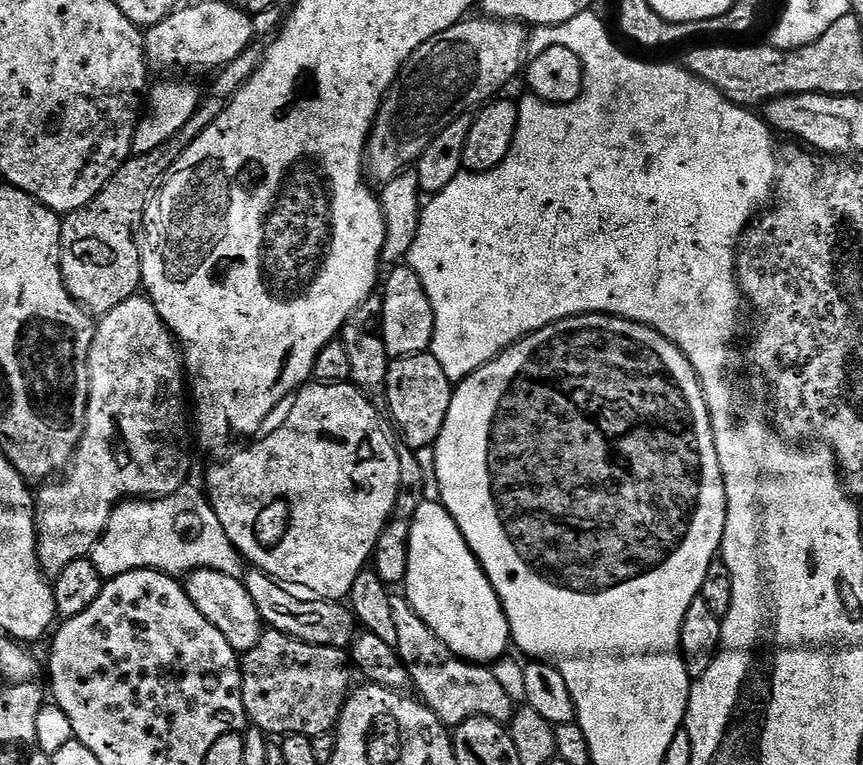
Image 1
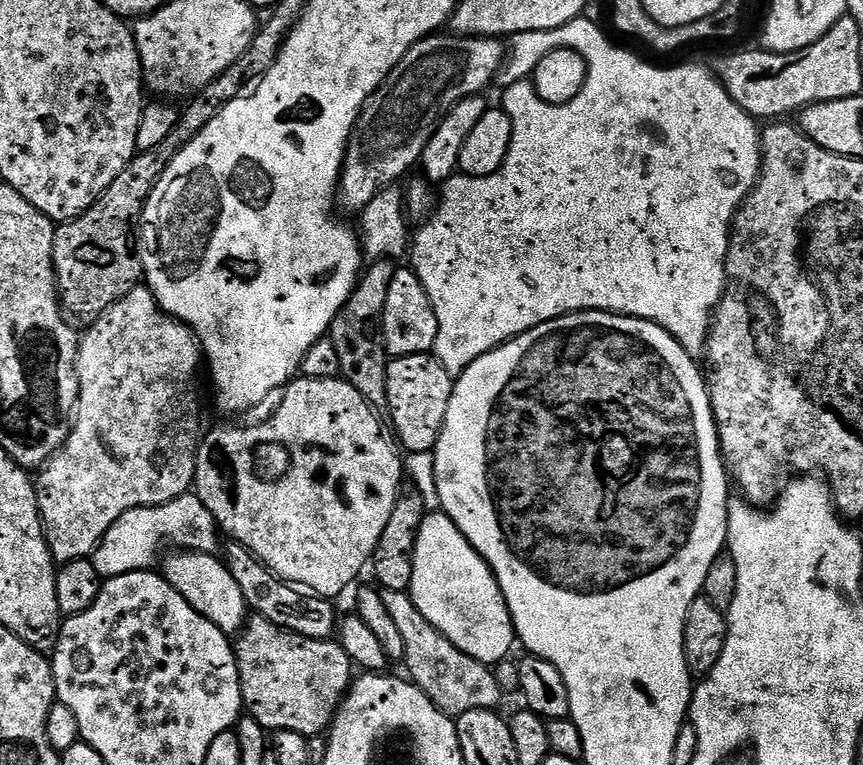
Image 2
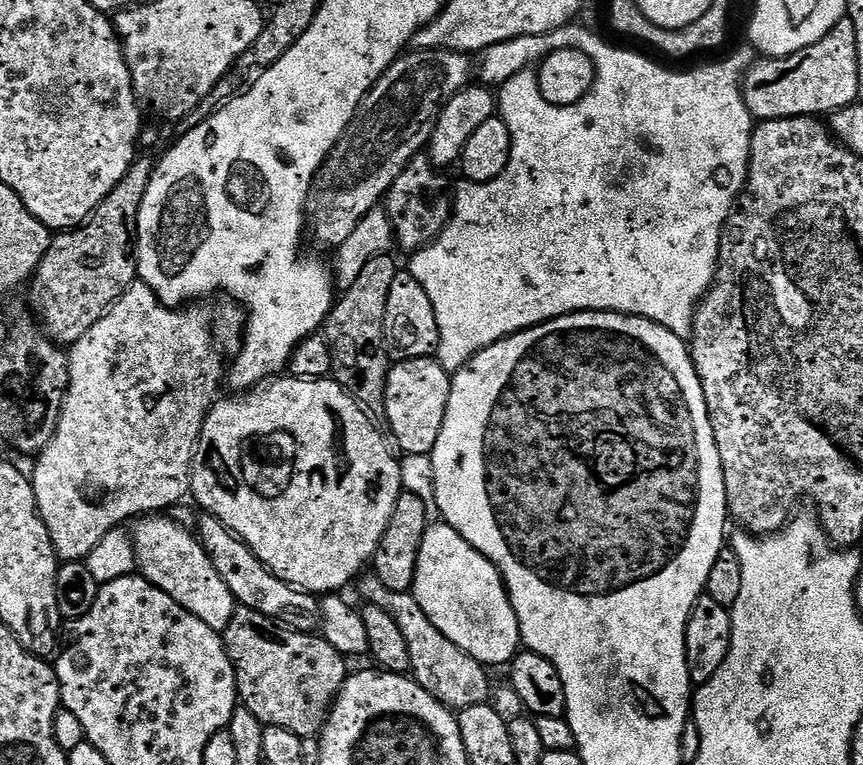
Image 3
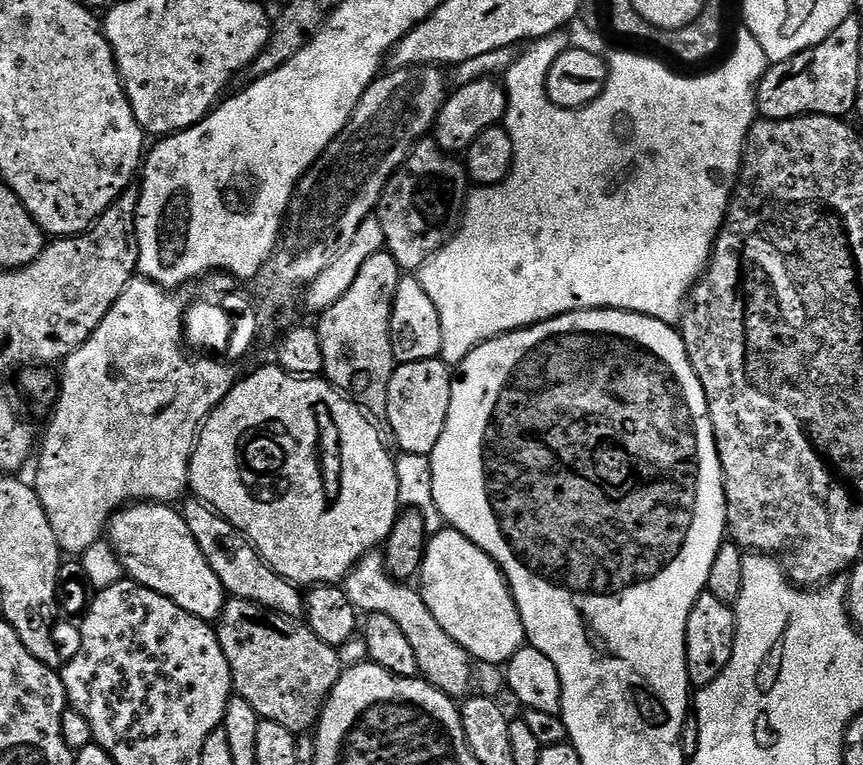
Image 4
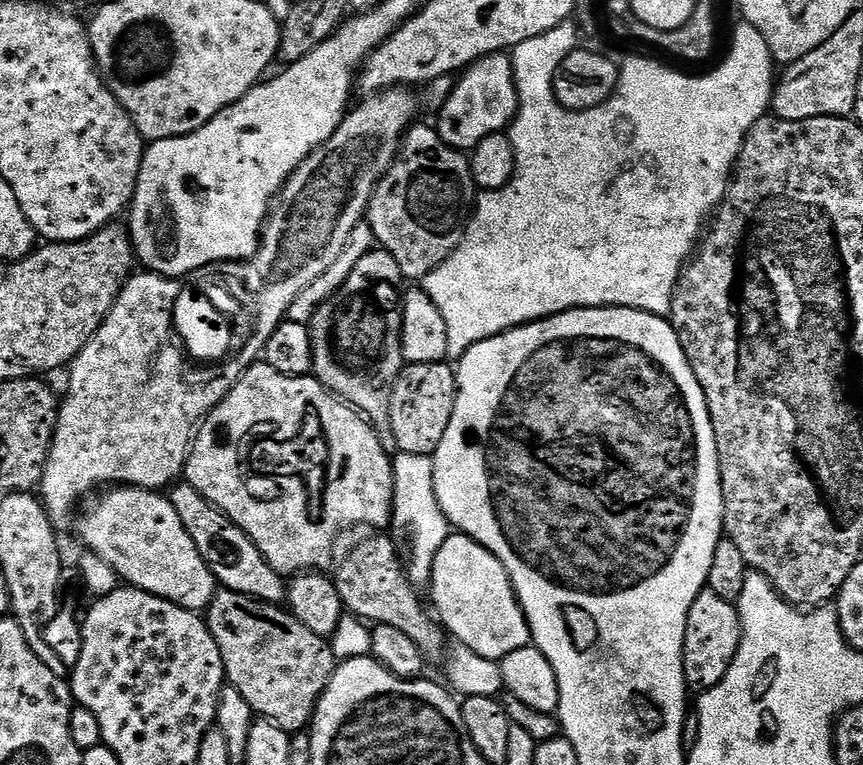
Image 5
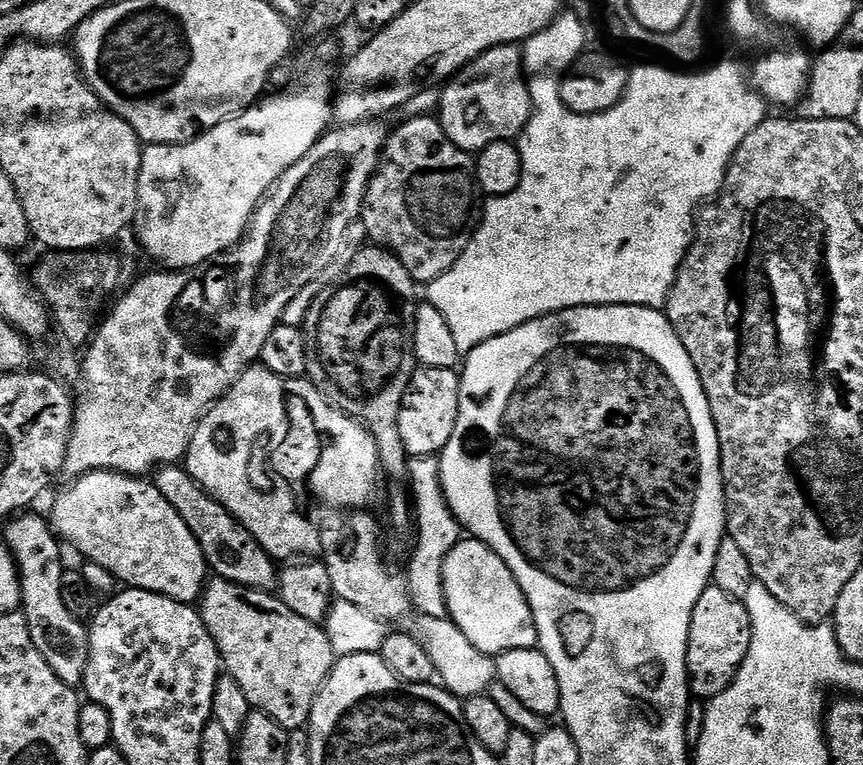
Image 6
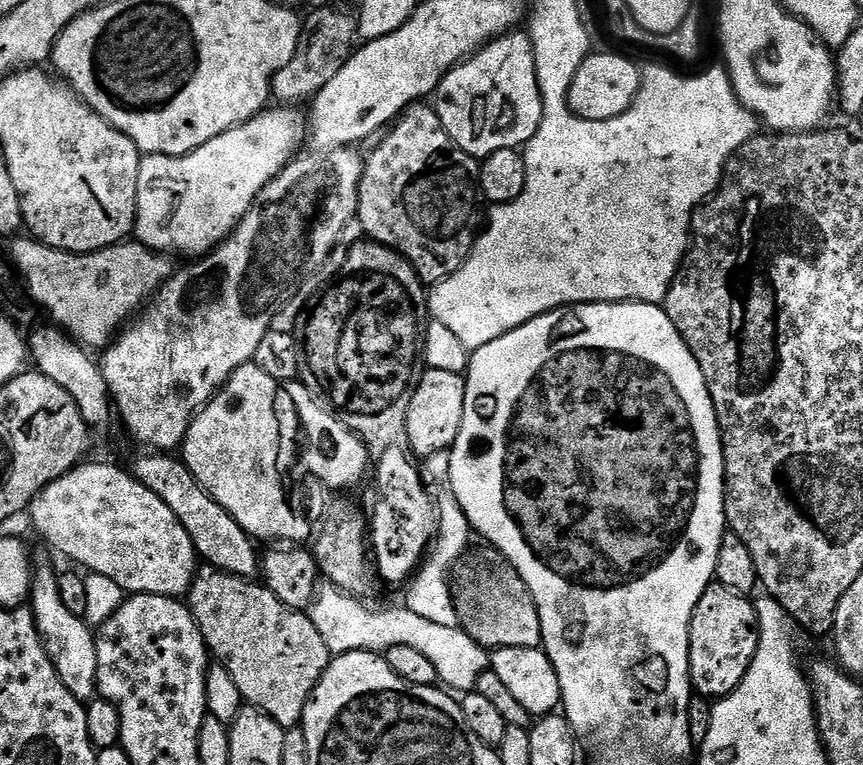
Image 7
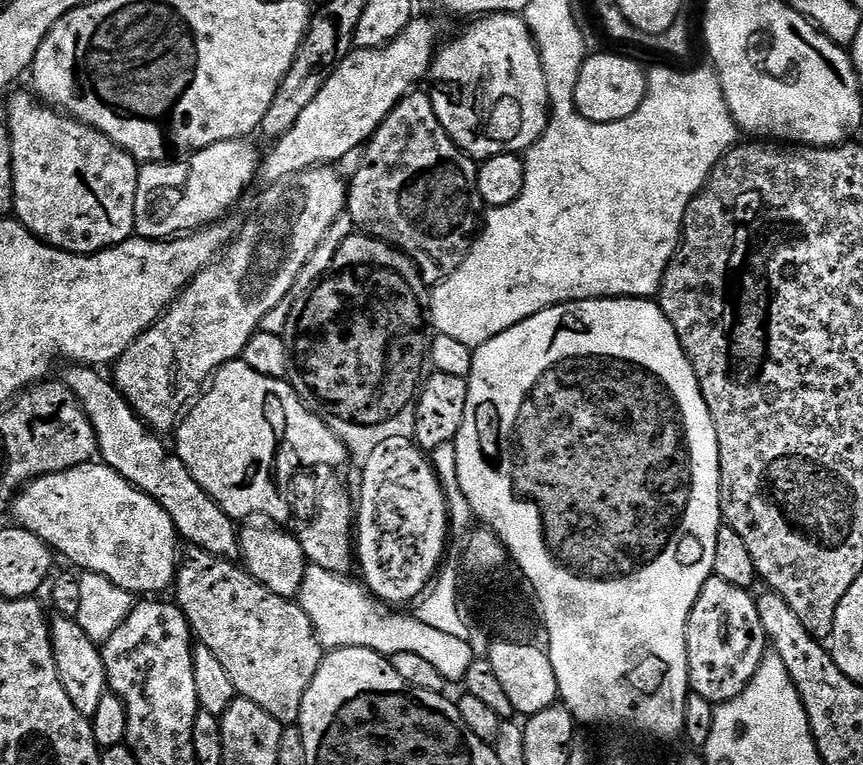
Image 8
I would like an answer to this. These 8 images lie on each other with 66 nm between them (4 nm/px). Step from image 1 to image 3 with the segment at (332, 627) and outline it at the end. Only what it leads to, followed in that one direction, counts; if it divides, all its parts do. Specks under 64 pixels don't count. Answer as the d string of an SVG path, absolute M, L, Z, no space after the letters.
M207 514L201 517L198 531L200 545L206 550L210 562L214 562L214 570L218 570L222 582L230 586L230 594L234 594L237 605L258 610L277 624L293 628L296 632L315 633L319 629L320 600L313 593L302 592L279 580L218 518Z

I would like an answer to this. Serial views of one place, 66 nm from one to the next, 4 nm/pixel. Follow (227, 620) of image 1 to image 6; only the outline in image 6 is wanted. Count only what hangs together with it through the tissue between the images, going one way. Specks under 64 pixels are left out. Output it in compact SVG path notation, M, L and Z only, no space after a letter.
M101 470L77 476L69 484L53 502L50 515L52 531L67 547L77 548L85 561L102 566L121 585L162 594L183 604L199 601L210 579L202 546L178 510L158 494L155 483Z

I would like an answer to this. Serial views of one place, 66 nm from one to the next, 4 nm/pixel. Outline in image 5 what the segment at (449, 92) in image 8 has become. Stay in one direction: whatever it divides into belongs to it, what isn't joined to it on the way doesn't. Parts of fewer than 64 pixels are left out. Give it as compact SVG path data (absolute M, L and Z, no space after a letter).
M508 54L483 56L460 78L440 112L438 131L450 147L471 150L478 146L478 142L482 142L482 138L490 138L490 134L504 132L516 116L520 103L514 82L512 57Z

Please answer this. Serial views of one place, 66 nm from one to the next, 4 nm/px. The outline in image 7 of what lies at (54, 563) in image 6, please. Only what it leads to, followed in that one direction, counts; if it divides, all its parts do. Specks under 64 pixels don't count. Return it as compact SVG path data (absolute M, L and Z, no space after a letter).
M48 560L35 561L30 607L46 654L62 678L62 686L66 686L66 690L70 690L70 694L81 702L97 699L98 650L93 629L77 613L62 606L62 594L58 594L58 572L52 569Z

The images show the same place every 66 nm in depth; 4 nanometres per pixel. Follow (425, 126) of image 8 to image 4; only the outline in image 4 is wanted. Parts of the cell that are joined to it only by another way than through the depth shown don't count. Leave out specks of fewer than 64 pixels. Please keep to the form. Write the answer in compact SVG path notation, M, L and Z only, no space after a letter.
M425 138L413 146L404 165L386 182L374 213L385 235L384 247L405 273L419 273L427 260L434 258L464 218L464 202L468 199L470 181L463 163L445 152L435 138Z

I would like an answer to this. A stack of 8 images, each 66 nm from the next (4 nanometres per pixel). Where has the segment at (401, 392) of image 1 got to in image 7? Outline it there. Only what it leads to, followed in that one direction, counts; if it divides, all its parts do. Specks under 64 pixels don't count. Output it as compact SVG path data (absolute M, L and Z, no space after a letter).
M428 368L424 373L419 373L407 397L406 410L406 444L413 457L423 458L451 449L458 438L458 430L462 430L462 414L466 410L464 382L465 377L461 373L450 370Z

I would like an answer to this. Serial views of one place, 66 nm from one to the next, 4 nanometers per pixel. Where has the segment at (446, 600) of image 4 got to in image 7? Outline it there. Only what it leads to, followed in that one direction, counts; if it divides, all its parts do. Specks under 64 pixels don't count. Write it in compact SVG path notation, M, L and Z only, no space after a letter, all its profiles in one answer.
M484 546L481 552L469 551L454 573L454 595L456 609L465 632L489 650L497 648L540 648L540 619L534 598L522 582L522 578L513 575L512 596L504 596L504 583L509 573L499 568L502 557L495 548Z

